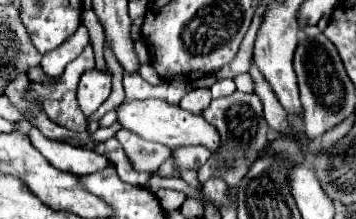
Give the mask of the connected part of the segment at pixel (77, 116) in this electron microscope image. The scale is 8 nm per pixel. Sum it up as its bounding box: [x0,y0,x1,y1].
[25,46,95,132]

